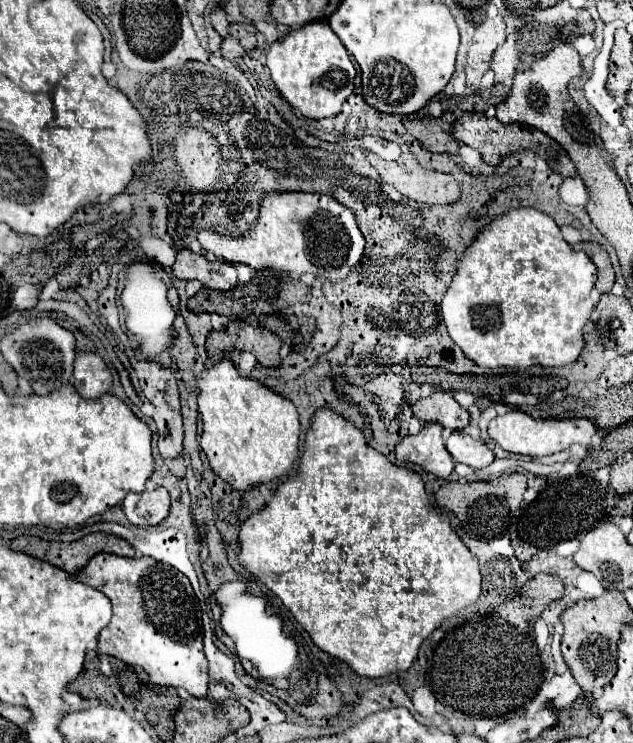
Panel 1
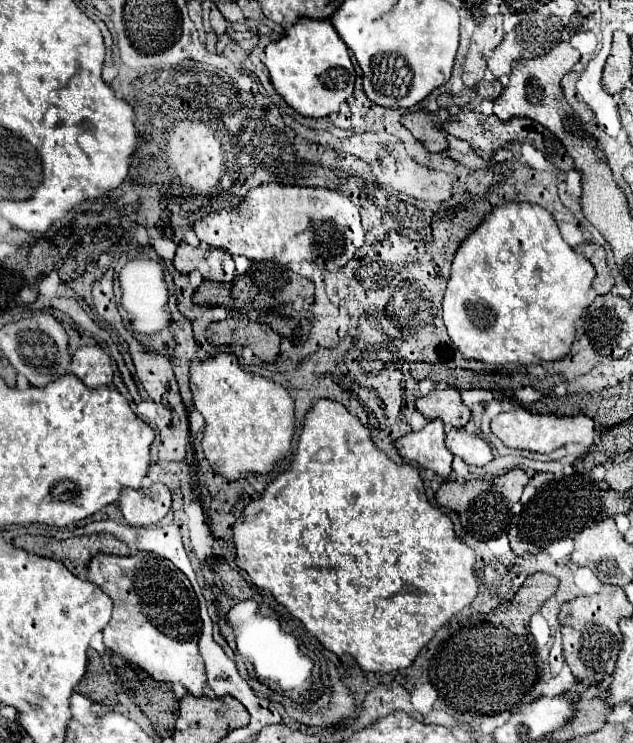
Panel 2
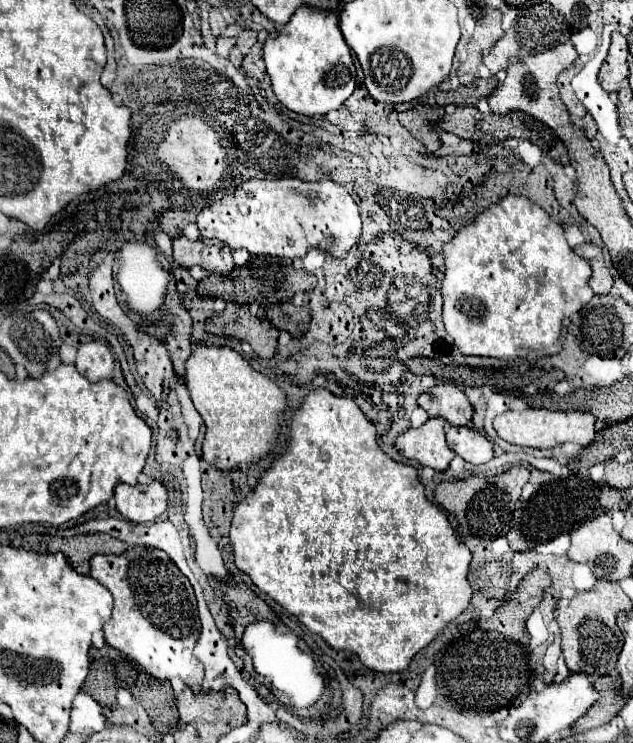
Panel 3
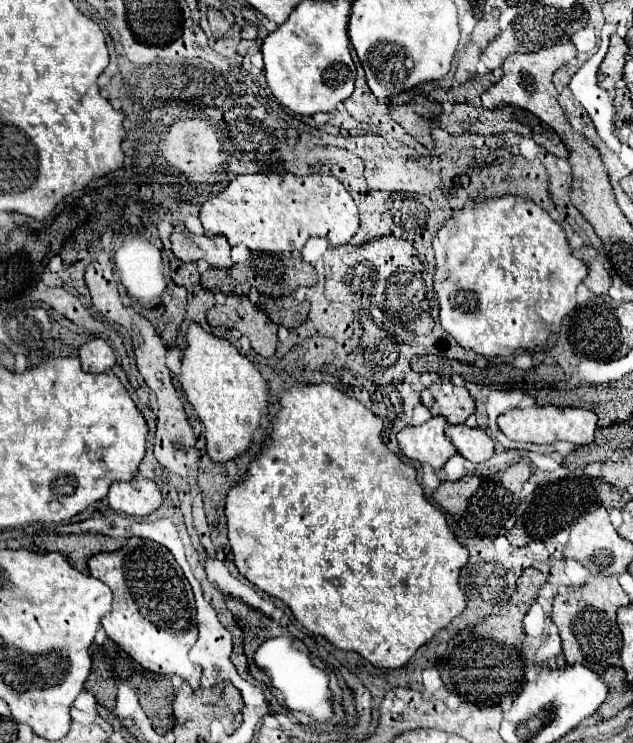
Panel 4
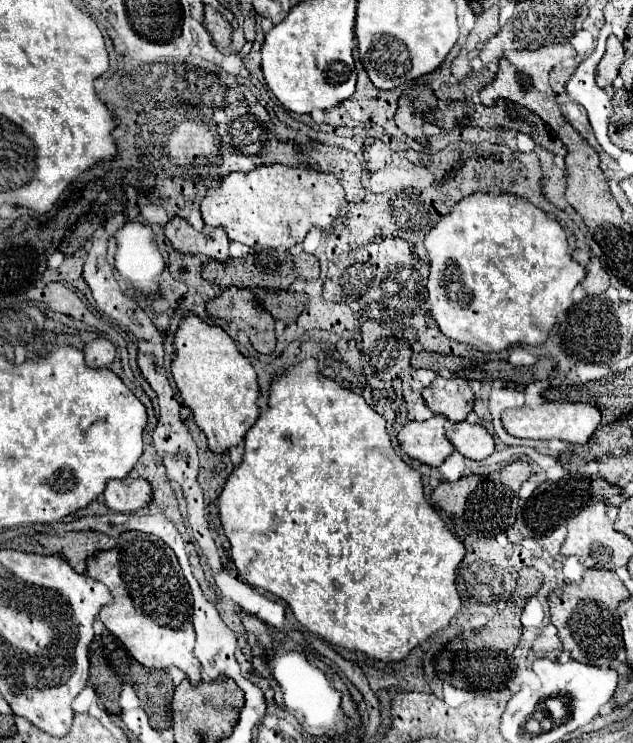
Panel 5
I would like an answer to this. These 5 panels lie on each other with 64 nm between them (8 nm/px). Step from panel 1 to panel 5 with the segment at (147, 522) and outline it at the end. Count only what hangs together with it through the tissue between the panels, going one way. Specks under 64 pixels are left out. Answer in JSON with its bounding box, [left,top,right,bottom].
[104,478,152,512]

